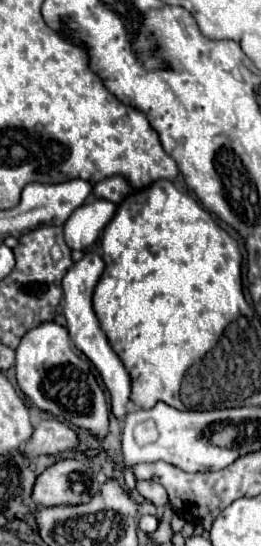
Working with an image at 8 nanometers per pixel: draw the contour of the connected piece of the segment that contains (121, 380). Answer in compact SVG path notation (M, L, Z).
M85 253L85 257L81 261L77 261L63 277L63 297L65 297L65 319L67 319L67 331L71 341L75 343L77 349L81 349L87 359L97 367L97 371L103 377L105 387L111 393L111 411L115 413L115 417L123 417L125 415L125 403L129 401L129 393L131 393L131 379L129 373L125 371L121 359L115 355L115 351L111 349L105 333L99 327L99 321L95 317L93 305L91 305L91 297L93 297L93 289L103 273L103 259L97 253Z

